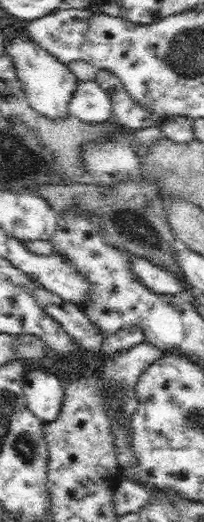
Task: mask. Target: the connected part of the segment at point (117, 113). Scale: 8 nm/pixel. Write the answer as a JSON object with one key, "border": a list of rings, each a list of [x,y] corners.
{"border":[[[99,69],[95,79],[111,99],[112,110],[109,122],[117,122],[125,130],[133,132],[153,125],[160,126],[162,121],[156,120],[146,108],[141,108],[129,96],[120,78],[113,72]]]}

